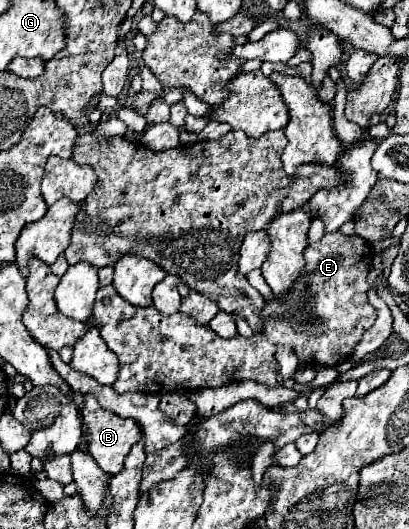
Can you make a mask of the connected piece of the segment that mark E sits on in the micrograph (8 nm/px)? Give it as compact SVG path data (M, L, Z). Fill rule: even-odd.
M328 233L320 241L310 243L304 249L306 265L302 273L306 275L308 283L308 297L302 303L302 309L298 313L300 319L284 317L284 319L262 319L262 331L254 333L252 337L230 337L222 339L218 337L210 327L196 325L192 317L184 313L174 315L162 315L154 305L150 307L136 307L128 305L112 285L100 287L94 301L94 317L100 327L100 335L106 341L106 345L118 355L120 371L118 381L112 385L116 393L126 391L138 391L138 393L172 393L172 391L192 391L200 387L222 387L232 381L256 381L262 385L276 385L278 383L278 361L274 357L276 349L280 345L290 345L296 353L298 361L302 365L324 365L324 367L338 367L340 363L348 361L356 345L360 343L362 335L372 327L376 321L374 307L366 301L368 291L368 273L372 267L374 251L372 247L358 235L344 235Z

